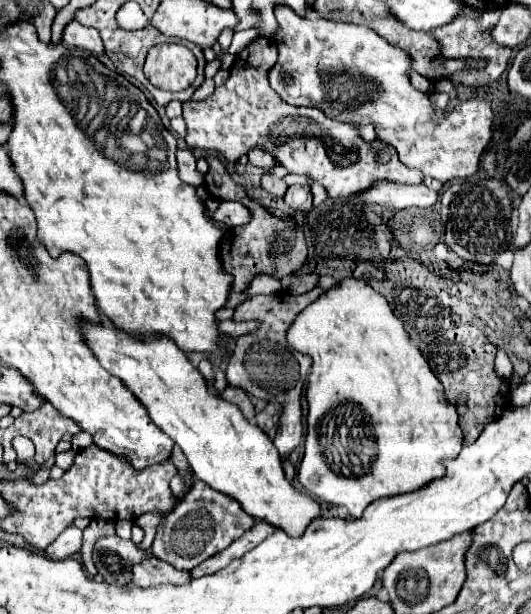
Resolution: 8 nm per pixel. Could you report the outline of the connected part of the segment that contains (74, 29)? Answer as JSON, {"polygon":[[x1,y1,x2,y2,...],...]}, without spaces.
{"polygon":[[72,21,64,29,64,45,86,49,86,51,92,51,92,53,98,53,98,55,104,53,104,43,100,39,100,33,96,29,80,25,78,21]]}

